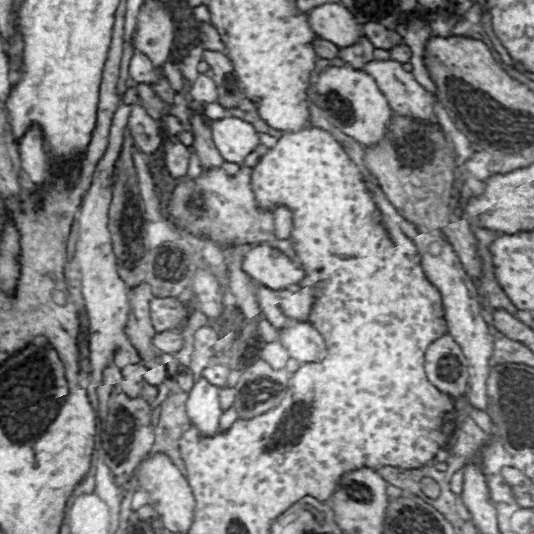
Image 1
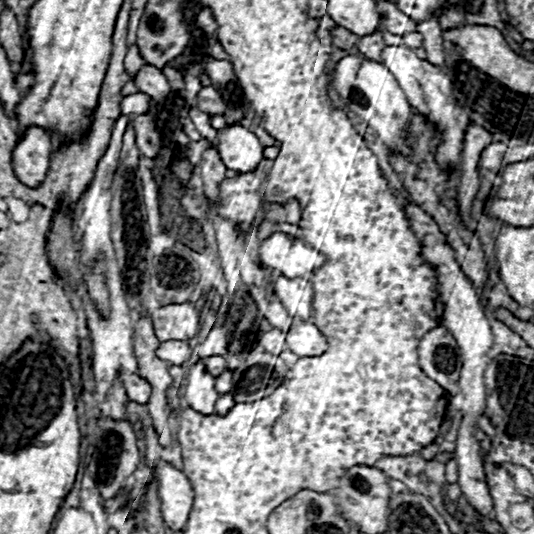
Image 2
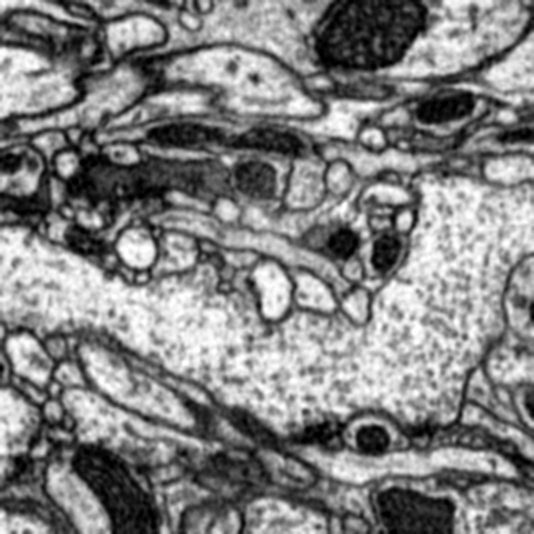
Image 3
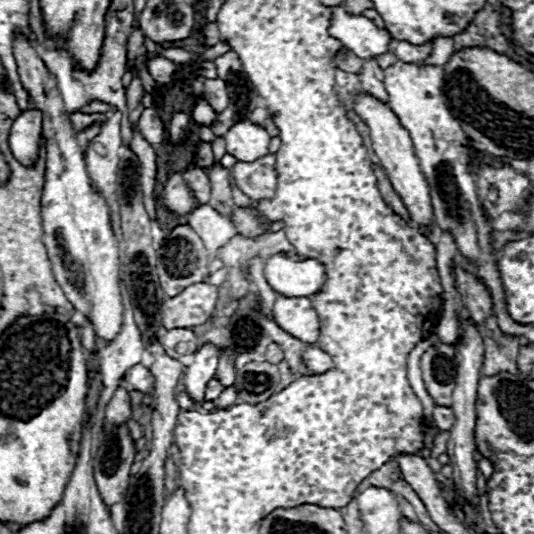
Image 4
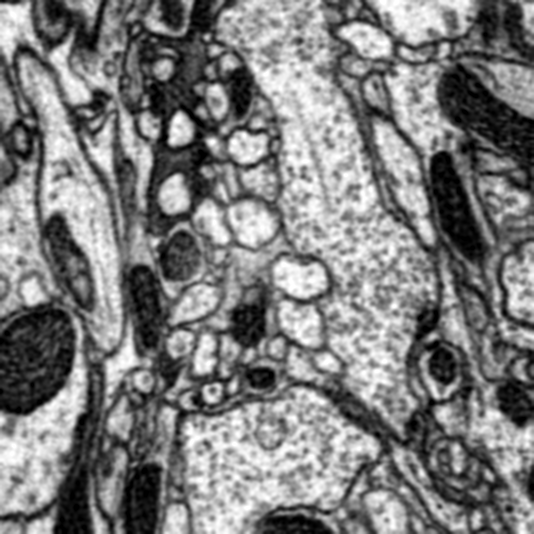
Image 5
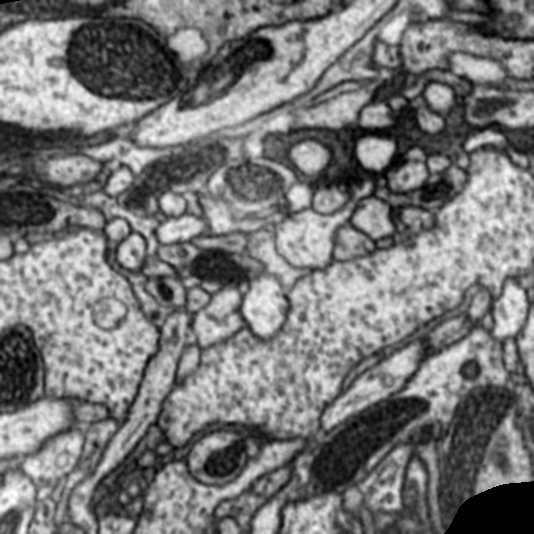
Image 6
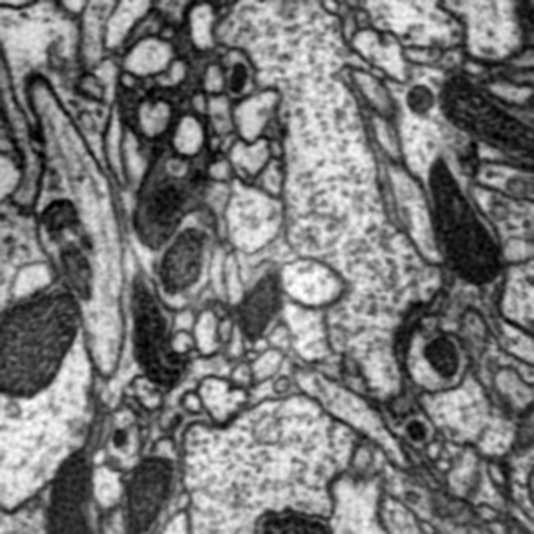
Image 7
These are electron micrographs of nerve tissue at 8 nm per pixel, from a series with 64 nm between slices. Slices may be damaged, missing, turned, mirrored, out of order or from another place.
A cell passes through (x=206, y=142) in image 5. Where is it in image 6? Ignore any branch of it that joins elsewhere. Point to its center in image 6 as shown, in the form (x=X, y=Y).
(x=306, y=240)

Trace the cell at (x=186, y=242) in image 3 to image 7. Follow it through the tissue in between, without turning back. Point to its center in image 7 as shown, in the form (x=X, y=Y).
(x=271, y=179)

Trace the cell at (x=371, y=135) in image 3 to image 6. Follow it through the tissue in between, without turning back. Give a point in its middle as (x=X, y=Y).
(x=120, y=181)

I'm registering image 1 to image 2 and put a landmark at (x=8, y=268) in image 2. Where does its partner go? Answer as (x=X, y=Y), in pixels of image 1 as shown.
(x=5, y=259)

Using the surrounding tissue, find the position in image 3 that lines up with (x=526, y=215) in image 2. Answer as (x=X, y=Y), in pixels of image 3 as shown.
(x=231, y=522)

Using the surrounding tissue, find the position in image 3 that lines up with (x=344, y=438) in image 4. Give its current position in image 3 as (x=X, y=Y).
(x=438, y=341)

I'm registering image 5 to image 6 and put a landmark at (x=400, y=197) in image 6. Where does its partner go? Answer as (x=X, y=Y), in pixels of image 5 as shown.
(x=235, y=120)

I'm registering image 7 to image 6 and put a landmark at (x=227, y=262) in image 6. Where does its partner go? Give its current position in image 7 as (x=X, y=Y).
(x=252, y=304)

